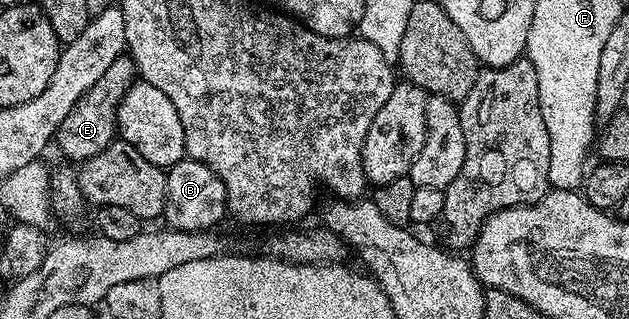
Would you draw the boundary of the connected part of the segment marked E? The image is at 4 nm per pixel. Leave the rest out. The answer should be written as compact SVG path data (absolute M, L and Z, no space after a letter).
M121 54L117 60L108 66L107 71L91 89L87 89L81 100L63 117L63 125L59 125L55 136L55 147L66 155L68 162L80 165L85 160L95 157L95 153L103 153L107 145L111 145L118 138L117 110L123 97L138 78L137 64L128 54Z

